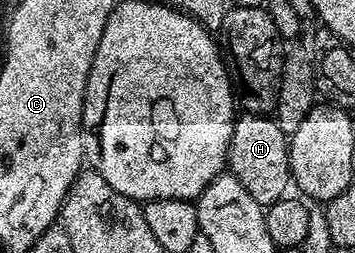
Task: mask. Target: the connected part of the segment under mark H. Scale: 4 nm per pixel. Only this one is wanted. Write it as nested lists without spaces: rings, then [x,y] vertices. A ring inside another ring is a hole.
[[[242,112],[234,120],[227,169],[239,179],[239,183],[243,183],[243,187],[247,187],[247,195],[262,207],[275,203],[290,192],[289,143],[286,133],[272,116]]]

